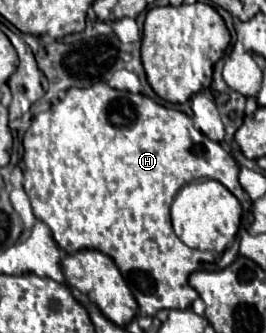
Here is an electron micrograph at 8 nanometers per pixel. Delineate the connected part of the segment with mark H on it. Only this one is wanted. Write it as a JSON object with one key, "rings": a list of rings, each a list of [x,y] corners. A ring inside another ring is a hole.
{"rings":[[[97,82],[89,88],[69,88],[63,100],[31,120],[23,136],[23,148],[23,186],[31,200],[33,214],[49,226],[53,240],[67,254],[97,248],[111,256],[135,292],[133,296],[143,316],[155,316],[163,308],[189,308],[197,298],[197,292],[187,282],[189,274],[195,270],[223,270],[237,258],[237,244],[219,256],[217,252],[201,252],[185,246],[173,232],[169,216],[171,202],[175,194],[193,180],[211,178],[221,182],[239,200],[249,198],[237,180],[239,166],[231,154],[227,154],[219,142],[195,130],[193,120],[181,110],[165,108],[143,94],[115,90],[106,82]]]}

